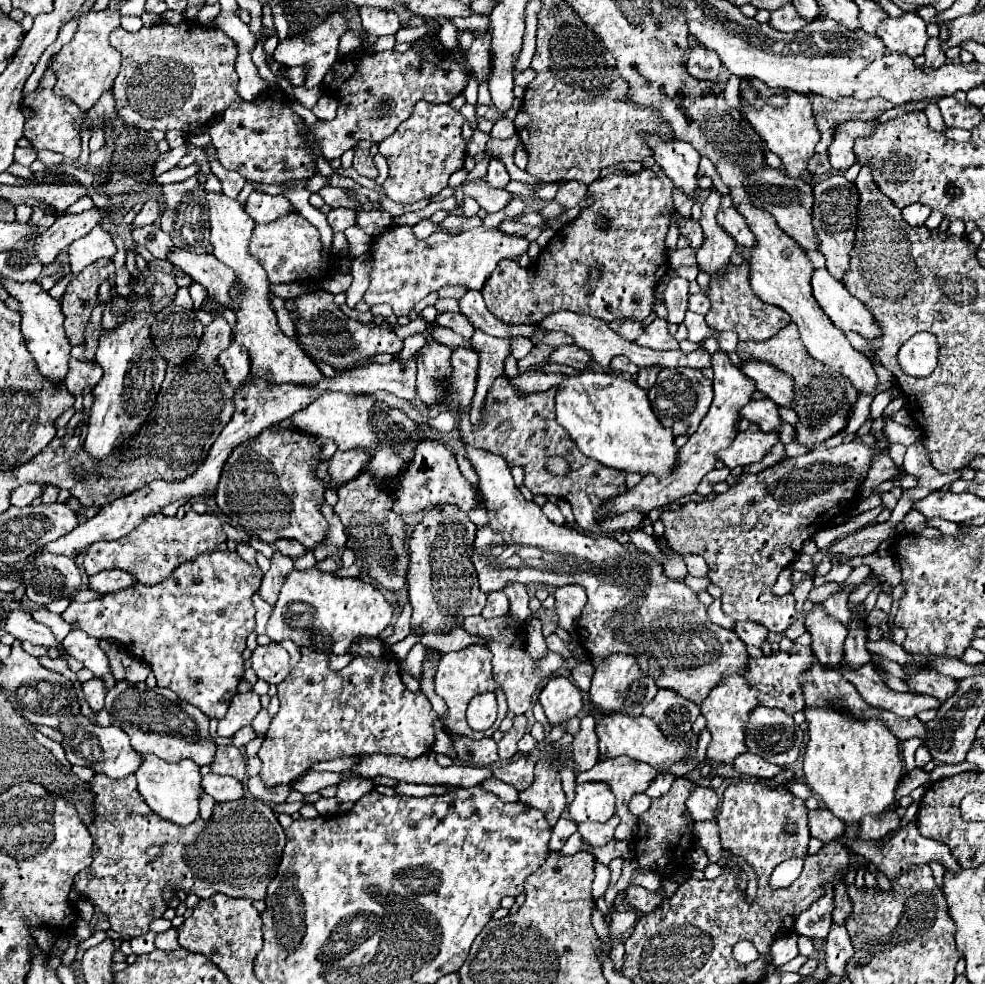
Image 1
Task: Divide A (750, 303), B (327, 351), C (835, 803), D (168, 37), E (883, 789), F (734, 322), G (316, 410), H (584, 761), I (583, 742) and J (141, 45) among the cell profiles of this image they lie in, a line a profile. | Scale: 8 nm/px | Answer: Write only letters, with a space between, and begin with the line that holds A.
A F
B
C E
D J
G
H I

